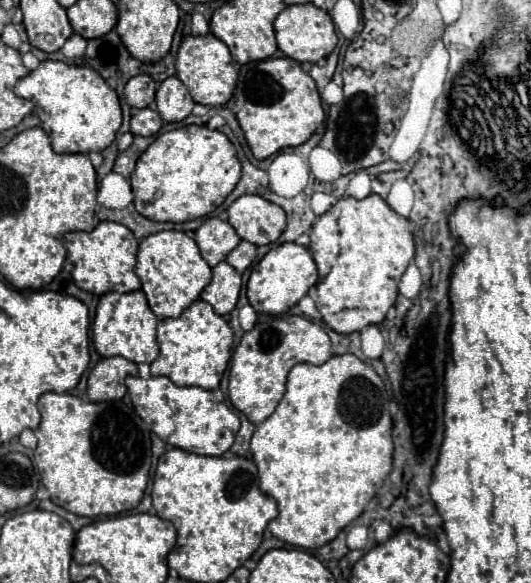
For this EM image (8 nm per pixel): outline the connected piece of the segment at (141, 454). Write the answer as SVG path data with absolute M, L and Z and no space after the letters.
M45 393L39 397L41 425L35 431L39 441L33 463L41 473L51 501L75 515L99 517L131 511L143 499L151 467L151 431L147 423L125 401L93 403L69 393Z

